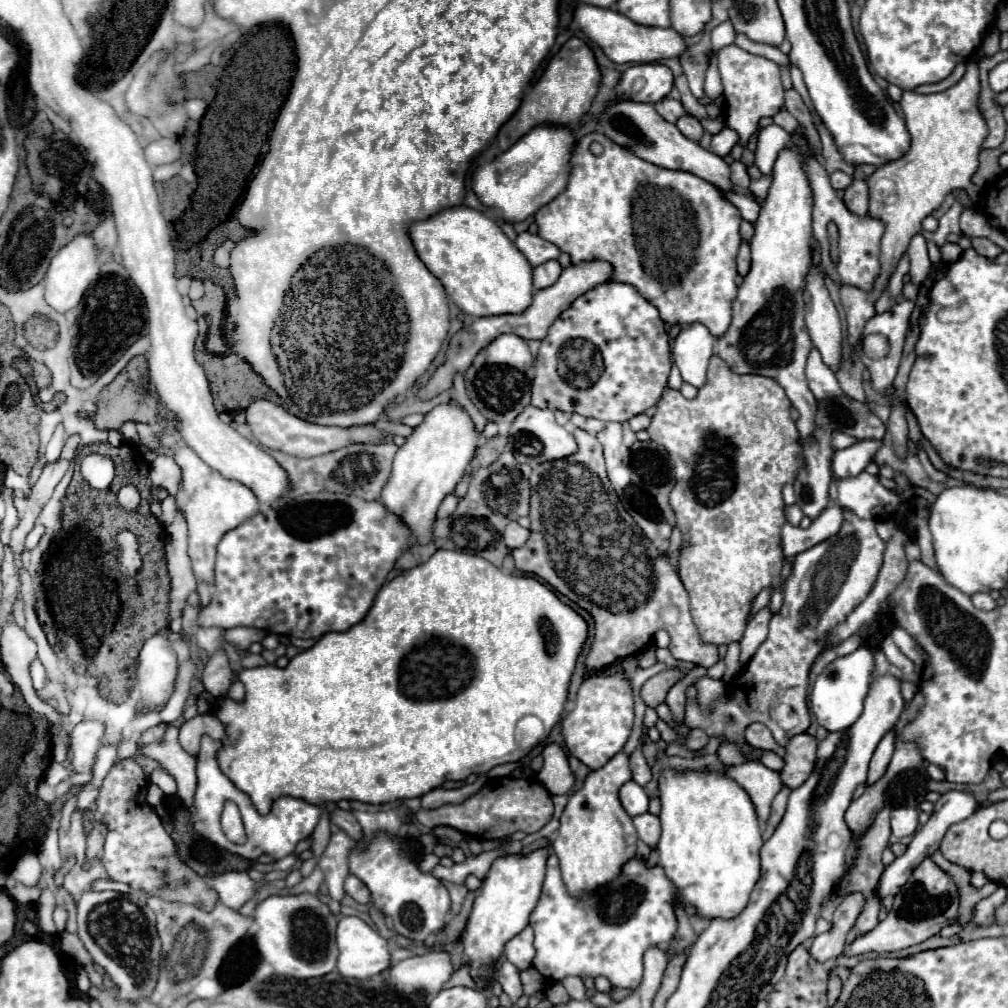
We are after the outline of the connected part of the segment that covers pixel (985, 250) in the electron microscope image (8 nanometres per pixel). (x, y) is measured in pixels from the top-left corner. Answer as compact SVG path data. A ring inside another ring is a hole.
M971 238L971 246L987 258L995 258L997 256L997 246L993 242L989 242L987 238Z

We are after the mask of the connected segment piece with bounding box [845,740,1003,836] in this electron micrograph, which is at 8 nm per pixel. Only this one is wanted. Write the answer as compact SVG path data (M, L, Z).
M897 740L897 744L895 744L895 754L893 754L893 758L891 758L891 762L889 762L889 766L887 766L887 772L885 772L877 782L869 784L867 790L863 792L863 796L859 796L857 800L853 800L851 806L849 806L849 810L845 812L845 824L849 826L849 830L851 830L853 836L865 834L867 828L873 824L875 816L879 814L879 810L885 808L885 806L889 806L889 802L907 804L907 806L917 806L919 800L921 800L921 796L925 798L927 792L933 791L944 794L949 792L949 790L961 790L961 792L973 794L975 800L981 804L981 802L985 802L985 798L987 798L991 792L995 792L997 788L1003 788L1003 782L1001 782L1001 778L999 778L999 774L997 774L995 770L991 770L991 772L987 774L987 778L983 780L983 784L979 784L979 786L966 786L965 784L950 783L946 780L932 780L927 776L925 768L921 768L921 764L923 764L921 750L917 750L917 746L913 746L913 742L901 742L901 740Z

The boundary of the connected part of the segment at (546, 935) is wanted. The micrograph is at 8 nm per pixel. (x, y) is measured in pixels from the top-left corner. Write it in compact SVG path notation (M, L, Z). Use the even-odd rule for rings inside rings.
M551 852L547 860L547 876L543 884L541 898L531 912L531 926L535 930L535 958L533 966L541 972L541 976L549 982L561 982L567 976L577 976L581 980L605 976L613 988L629 988L635 990L641 984L641 958L649 946L657 946L667 952L673 934L677 932L677 916L675 902L681 900L681 894L673 882L665 876L661 866L647 866L643 858L631 858L621 874L609 884L587 890L579 896L571 896L561 880L561 870L557 866L557 856Z

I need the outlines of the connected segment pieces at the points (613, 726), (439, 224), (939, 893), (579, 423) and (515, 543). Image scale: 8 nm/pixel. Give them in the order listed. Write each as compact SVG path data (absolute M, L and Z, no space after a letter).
M617 672L613 676L589 676L575 698L573 712L563 720L561 734L567 750L585 766L597 770L605 766L617 752L623 750L633 726L633 694L631 680Z
M453 206L445 208L427 220L411 222L407 226L409 238L413 242L415 252L419 254L421 262L427 266L427 270L441 280L447 296L451 302L463 310L469 316L495 316L495 314L519 314L523 312L533 298L533 278L531 278L531 266L525 260L525 256L515 248L515 244L501 232L499 224L485 216L479 210L473 210L469 206Z
M925 858L911 874L909 882L901 888L901 892L895 896L893 908L889 910L887 918L879 922L873 930L859 934L849 946L847 956L859 956L867 952L895 952L909 948L913 944L919 944L931 936L935 936L943 926L949 926L955 922L959 906L959 894L953 884L953 880L931 860Z
M573 414L571 424L577 426L577 428L581 428L581 430L585 430L585 432L589 432L589 434L593 434L593 436L599 434L605 428L605 422L597 420L597 418L585 418L581 414Z
M509 522L509 526L507 526L505 532L503 532L503 542L505 542L505 546L507 546L509 550L521 548L521 546L525 546L527 540L529 540L529 530L523 528L523 526L519 526L517 522Z

